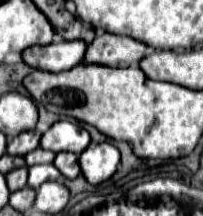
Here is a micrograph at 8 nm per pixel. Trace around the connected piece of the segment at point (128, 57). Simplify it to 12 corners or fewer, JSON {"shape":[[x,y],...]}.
{"shape":[[100,33],[84,63],[134,67],[148,47],[132,37]]}

